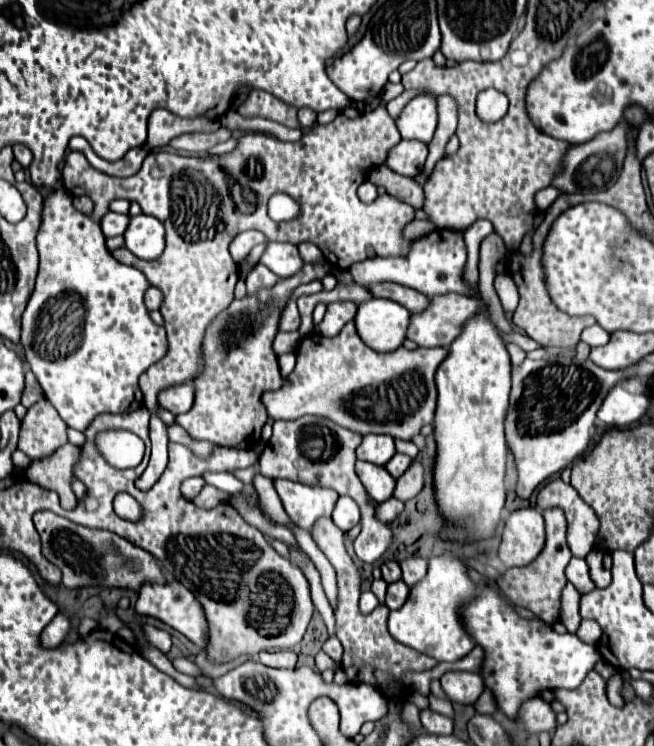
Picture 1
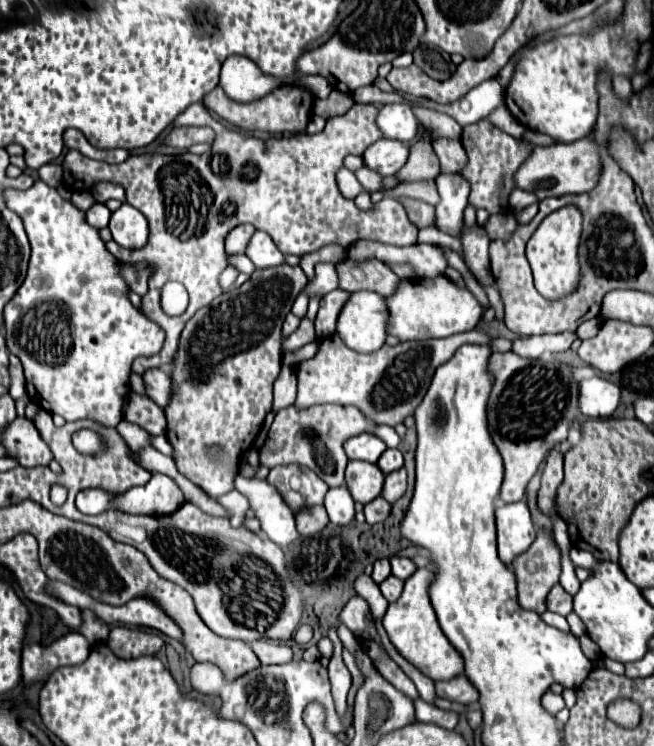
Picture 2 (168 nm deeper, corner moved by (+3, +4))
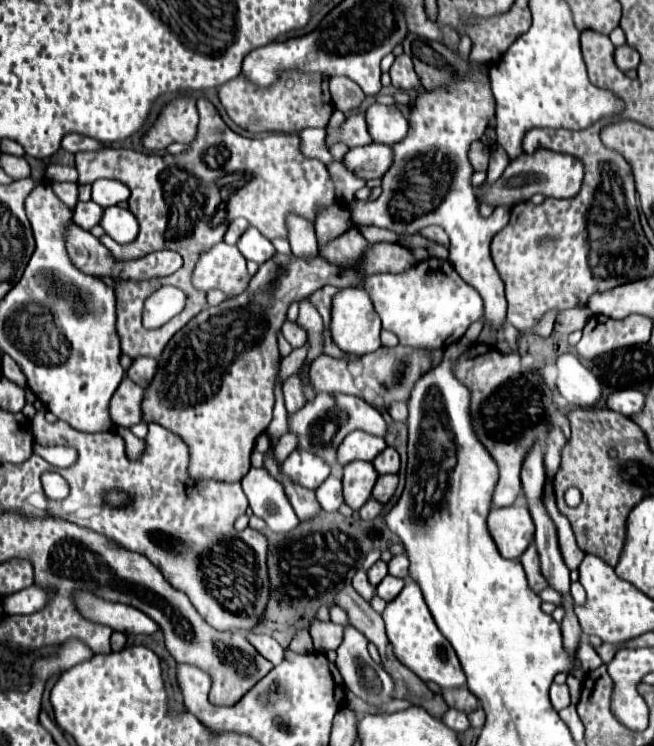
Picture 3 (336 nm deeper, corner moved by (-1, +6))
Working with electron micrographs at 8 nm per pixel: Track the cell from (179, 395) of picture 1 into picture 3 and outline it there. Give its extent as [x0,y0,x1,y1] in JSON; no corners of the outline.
[126,357,158,389]

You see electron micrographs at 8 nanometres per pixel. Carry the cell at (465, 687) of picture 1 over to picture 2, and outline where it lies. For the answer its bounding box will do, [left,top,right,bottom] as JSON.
[436,675,478,705]

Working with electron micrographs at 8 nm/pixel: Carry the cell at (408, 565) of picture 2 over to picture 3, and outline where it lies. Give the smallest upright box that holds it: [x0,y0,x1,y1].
[388,555,410,579]

